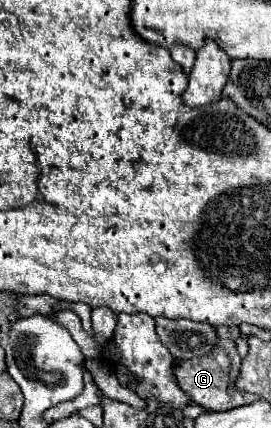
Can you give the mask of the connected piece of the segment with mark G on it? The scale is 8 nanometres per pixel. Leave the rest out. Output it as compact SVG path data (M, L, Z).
M217 341L215 349L199 359L187 359L187 361L179 361L179 365L175 365L173 373L177 379L177 385L181 387L181 391L199 407L203 407L205 411L229 411L247 403L253 403L253 395L249 393L241 393L233 387L237 375L239 375L239 365L241 359L237 355L235 343L233 341Z

